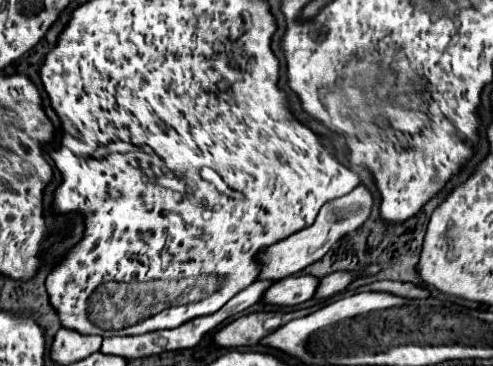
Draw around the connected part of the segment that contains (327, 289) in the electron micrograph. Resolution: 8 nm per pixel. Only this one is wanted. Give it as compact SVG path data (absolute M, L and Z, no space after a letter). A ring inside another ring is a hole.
M333 272L333 274L325 276L325 278L321 278L315 298L317 300L327 300L327 298L343 292L353 282L353 278L355 278L353 272Z

